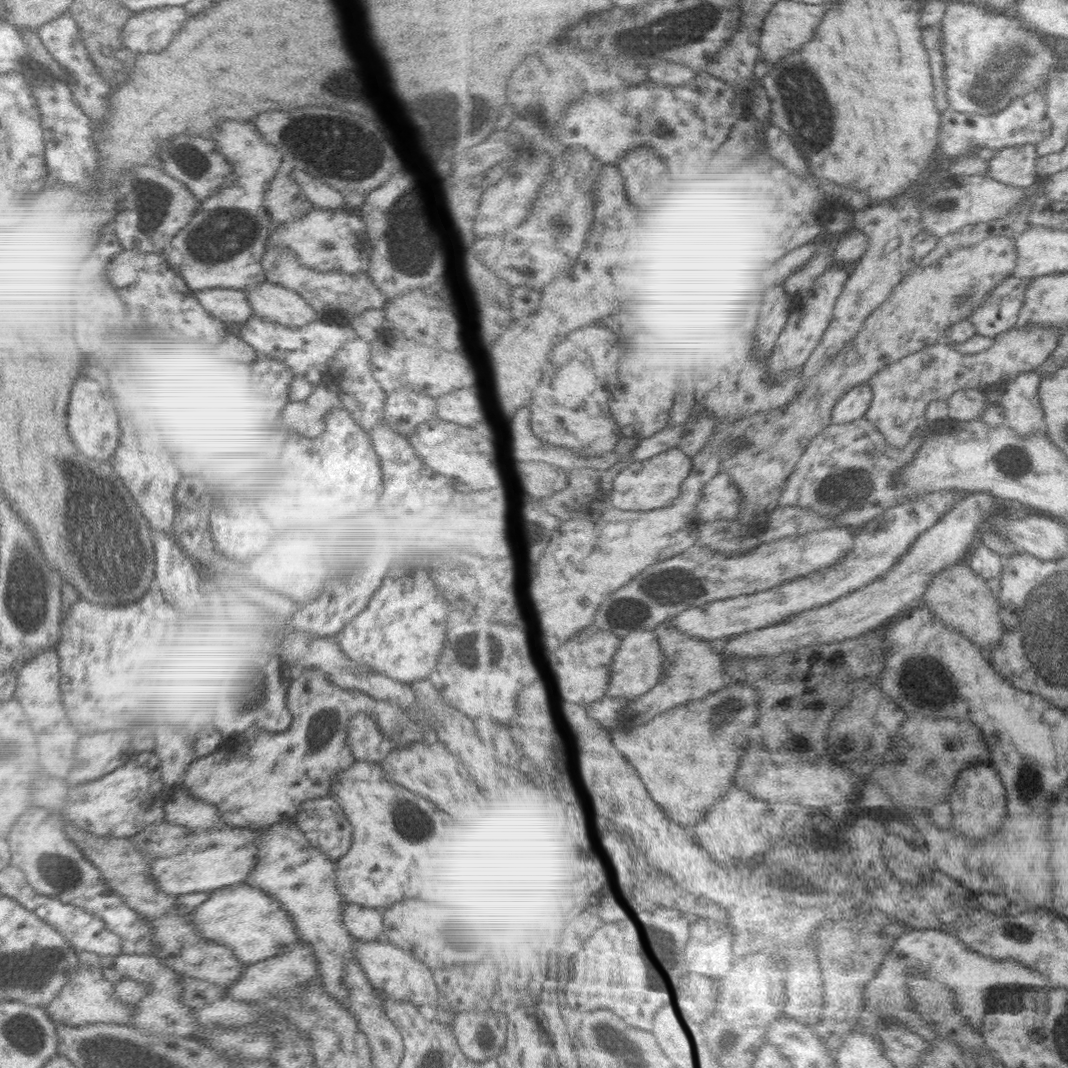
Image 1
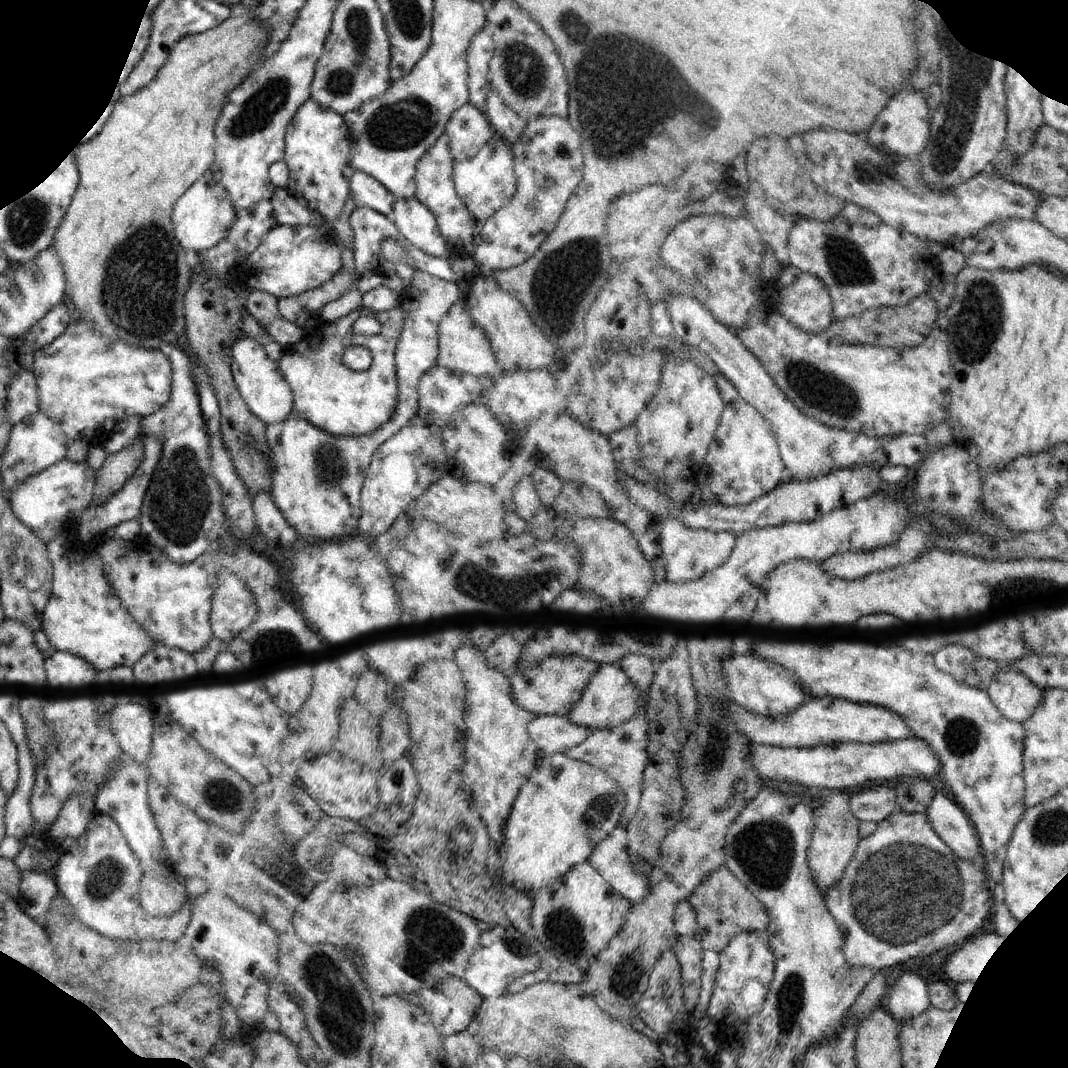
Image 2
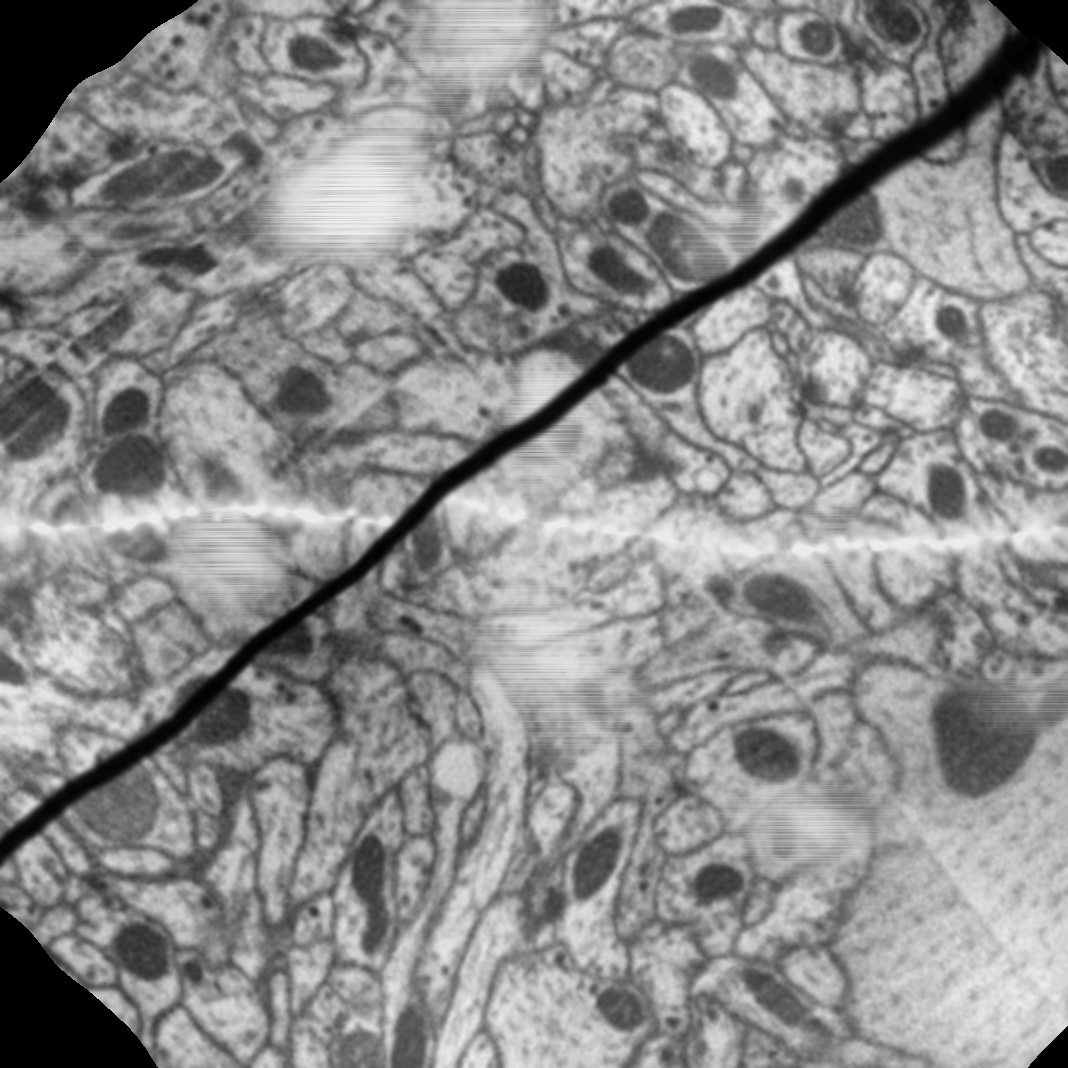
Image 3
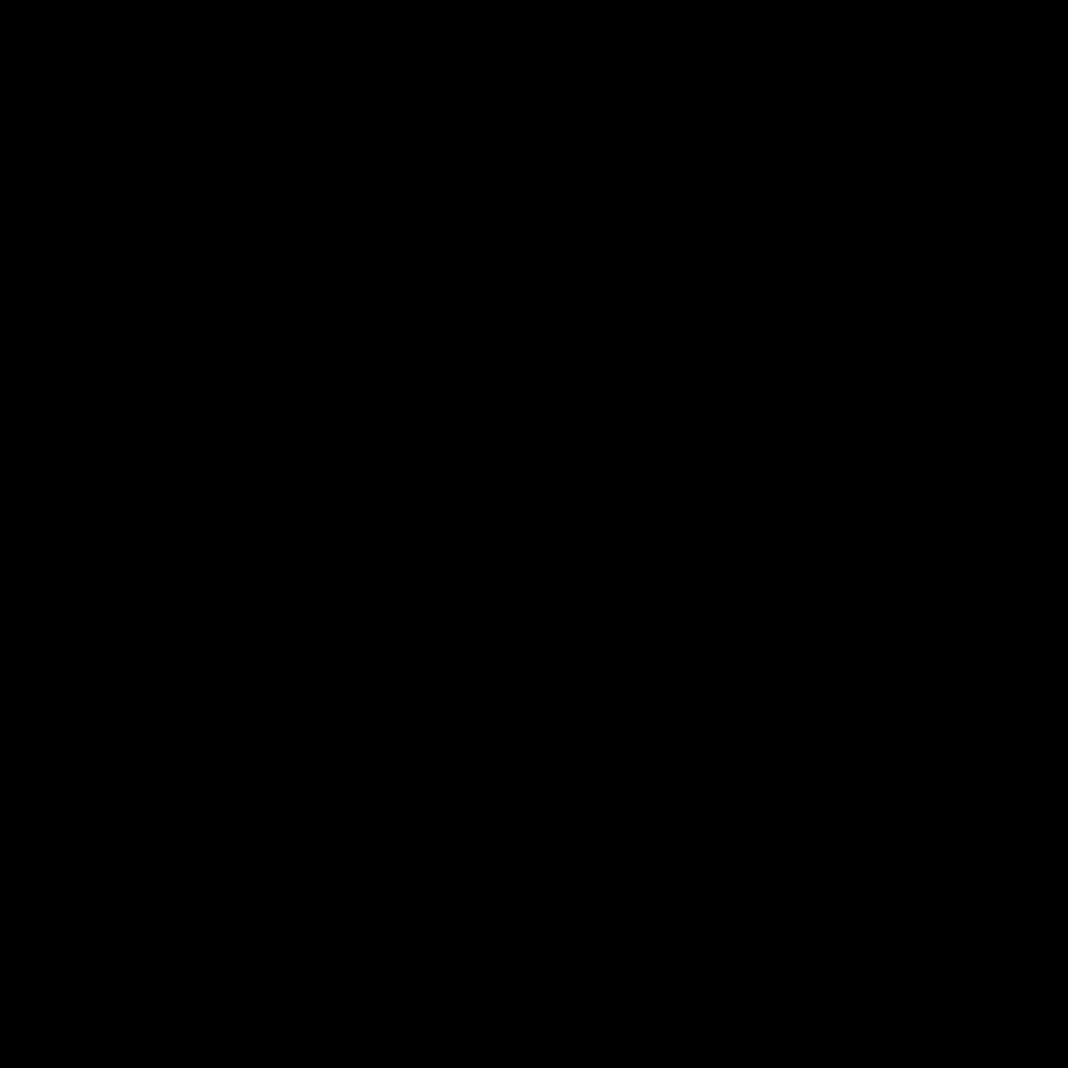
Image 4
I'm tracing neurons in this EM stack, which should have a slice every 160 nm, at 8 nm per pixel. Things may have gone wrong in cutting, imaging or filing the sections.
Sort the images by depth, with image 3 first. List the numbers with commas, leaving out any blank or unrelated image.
3, 2, 1

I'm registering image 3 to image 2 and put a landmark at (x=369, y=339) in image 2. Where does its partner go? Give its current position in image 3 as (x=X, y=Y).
(x=765, y=427)

